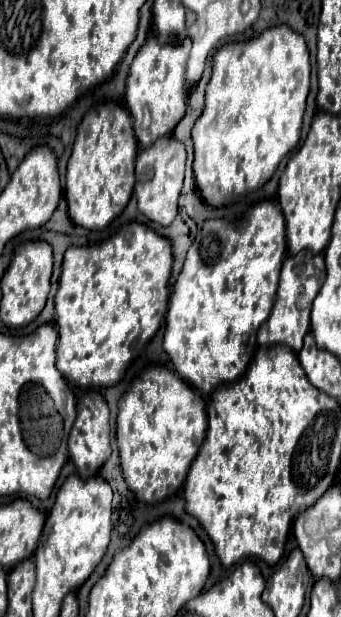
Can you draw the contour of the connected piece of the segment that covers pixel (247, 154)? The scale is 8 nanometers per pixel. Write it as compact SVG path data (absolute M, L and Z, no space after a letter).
M280 24L280 26L272 26L268 30L264 30L260 36L250 38L246 42L228 42L224 44L212 58L212 76L208 80L206 86L206 100L204 100L204 110L202 116L198 118L198 122L192 128L192 140L194 140L194 178L198 184L198 190L202 194L202 198L210 204L210 206L222 206L226 202L230 202L234 196L252 192L256 188L260 188L266 180L270 180L270 176L274 174L276 166L280 164L280 160L296 148L298 140L300 140L300 130L302 130L302 116L304 116L304 106L306 106L306 96L310 90L310 52L306 46L306 40L302 34L294 32L290 26Z

